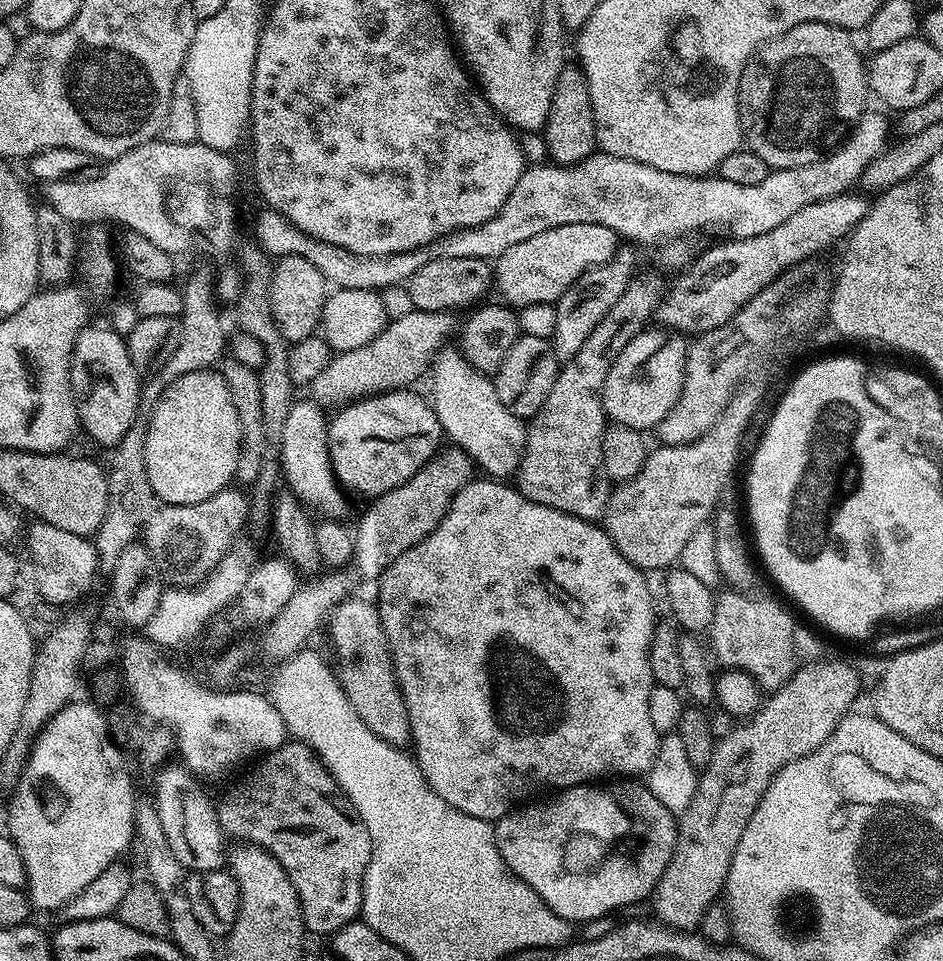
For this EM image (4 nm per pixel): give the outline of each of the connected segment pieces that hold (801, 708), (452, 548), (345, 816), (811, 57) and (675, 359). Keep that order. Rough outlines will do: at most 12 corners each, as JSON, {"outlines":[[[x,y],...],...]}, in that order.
{"outlines":[[[801,663],[717,739],[656,884],[661,924],[699,929],[762,794],[821,748],[862,689]],[[472,479],[378,581],[411,751],[495,822],[647,774],[649,577]],[[285,742],[218,800],[278,858],[305,929],[361,915],[370,834],[310,745]],[[822,22],[756,49],[740,79],[769,169],[840,147],[870,100],[853,33]],[[649,326],[618,354],[605,417],[643,434],[682,394],[689,341]]]}

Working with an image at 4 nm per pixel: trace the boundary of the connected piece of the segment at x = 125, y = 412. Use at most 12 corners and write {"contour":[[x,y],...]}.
{"contour":[[115,328],[72,351],[80,427],[115,448],[140,411],[142,377]]}

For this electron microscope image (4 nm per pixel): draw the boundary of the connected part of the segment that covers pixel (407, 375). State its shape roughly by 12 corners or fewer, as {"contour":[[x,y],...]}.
{"contour":[[451,312],[389,319],[337,352],[311,399],[343,406],[404,390],[458,328]]}

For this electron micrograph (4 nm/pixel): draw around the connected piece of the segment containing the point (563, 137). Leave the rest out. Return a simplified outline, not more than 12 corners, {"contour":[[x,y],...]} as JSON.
{"contour":[[565,63],[542,129],[547,159],[577,164],[597,151],[590,86]]}

